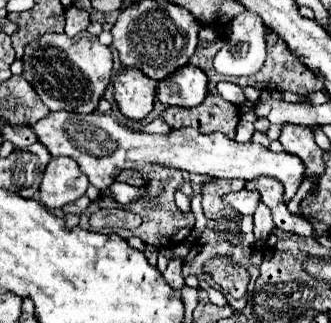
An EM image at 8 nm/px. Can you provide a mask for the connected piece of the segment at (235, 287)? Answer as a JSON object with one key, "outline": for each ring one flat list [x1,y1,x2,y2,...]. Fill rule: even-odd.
{"outline":[[222,257,218,259,210,259,206,265,204,265,214,281,222,287,224,293,232,295,234,299,240,299,246,295,246,287,248,287,248,281,250,281,250,275,244,267,232,263,232,261,226,261]]}

